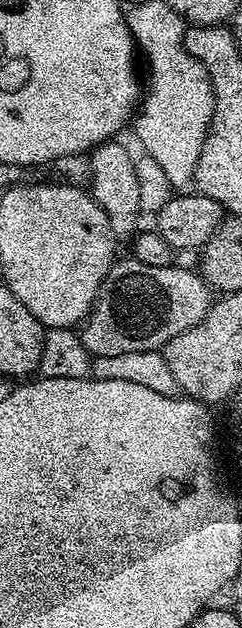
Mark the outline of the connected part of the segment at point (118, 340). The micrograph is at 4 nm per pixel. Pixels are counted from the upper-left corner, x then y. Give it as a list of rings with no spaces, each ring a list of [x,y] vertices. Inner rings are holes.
[[[133,256],[115,261],[110,267],[90,317],[80,326],[80,339],[94,358],[121,356],[128,352],[144,352],[165,347],[180,332],[200,324],[212,305],[211,287],[201,273],[179,264],[152,268],[137,262]]]

